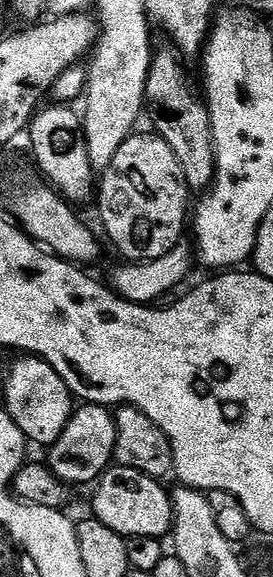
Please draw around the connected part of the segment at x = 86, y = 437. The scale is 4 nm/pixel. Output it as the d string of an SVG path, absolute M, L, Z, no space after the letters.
M82 403L76 407L69 424L55 444L48 449L48 468L68 486L94 483L110 467L116 448L116 424L106 405Z

